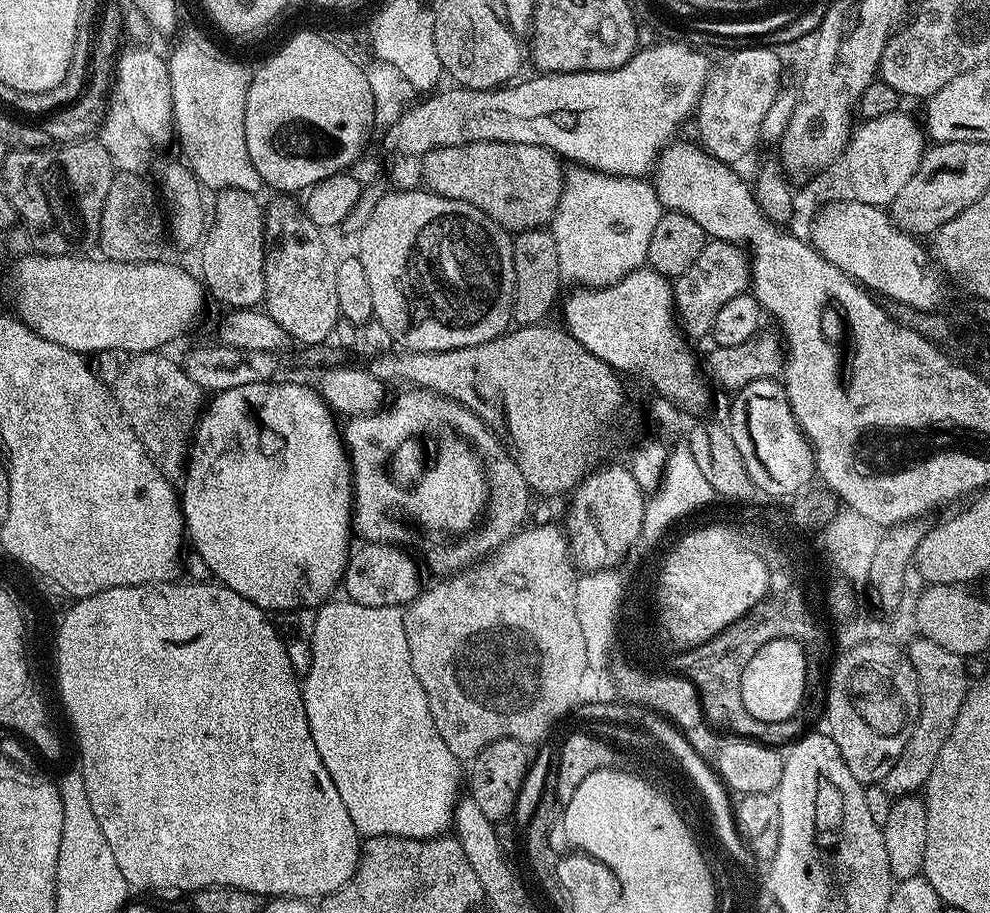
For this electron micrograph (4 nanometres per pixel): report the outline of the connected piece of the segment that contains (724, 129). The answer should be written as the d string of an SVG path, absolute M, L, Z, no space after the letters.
M761 46L762 48L737 47L727 53L728 57L720 65L713 67L708 74L708 80L696 104L694 121L696 128L700 131L699 143L705 152L714 158L725 162L737 162L761 139L760 127L770 104L782 89L780 83L780 56L775 47Z

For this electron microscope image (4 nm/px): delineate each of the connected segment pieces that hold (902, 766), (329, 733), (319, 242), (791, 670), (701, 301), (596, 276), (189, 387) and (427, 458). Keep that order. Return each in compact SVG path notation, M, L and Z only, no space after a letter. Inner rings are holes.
M917 639L906 648L906 655L916 672L916 681L920 687L920 713L906 746L902 746L902 754L898 754L894 766L884 775L882 781L883 788L893 798L919 793L927 784L938 762L938 754L942 754L942 746L946 746L946 738L950 738L954 722L964 701L970 696L965 657L938 646L938 642L933 640Z
M347 598L333 599L320 605L315 613L316 621L312 624L312 661L310 670L302 677L302 691L306 718L310 722L310 734L314 738L314 746L318 746L318 754L322 754L322 762L334 782L338 786L338 794L342 794L342 802L350 813L350 822L354 822L356 831L361 837L369 836L405 836L426 840L430 836L438 836L449 831L452 813L458 799L456 786L461 785L462 770L454 754L450 754L450 746L442 742L442 734L438 734L434 718L430 714L430 702L426 698L426 690L422 690L422 682L418 682L418 674L414 674L414 666L410 666L410 646L406 642L406 626L404 612L399 608L383 608L382 606L362 606Z
M276 198L272 205L267 205L266 215L264 217L264 239L266 241L266 275L268 278L268 288L264 291L264 302L263 307L266 309L267 314L270 318L274 318L278 322L279 326L282 326L283 330L286 330L286 334L292 339L297 345L307 346L311 344L323 344L329 338L328 335L336 328L336 323L341 323L342 317L338 310L338 289L337 289L337 277L336 269L333 261L328 261L328 252L324 249L324 240L322 237L321 229L314 226L314 222L310 222L310 218L304 213L303 207L299 203L295 204L295 199L292 198Z
M778 639L767 642L747 663L742 674L742 700L754 718L762 722L785 723L795 716L808 691L808 656L799 639Z
M709 239L694 266L674 280L674 312L683 335L696 340L707 337L714 326L714 318L718 318L718 310L722 310L730 298L745 295L749 288L750 260L745 249L725 240Z
M569 167L556 215L550 221L550 231L558 246L561 277L598 289L645 267L650 238L665 211L655 187L647 179L607 176L592 168Z
M163 351L141 352L133 355L132 360L124 368L124 373L114 383L114 395L124 419L134 430L134 434L142 442L142 446L148 451L152 461L160 468L167 480L176 482L183 477L186 471L186 461L190 456L190 433L198 423L198 417L202 412L202 391L198 385L187 377L183 367L176 364L168 356L163 356Z
M408 386L403 389L392 400L389 408L381 407L379 410L371 411L367 414L356 414L351 417L352 420L348 425L343 425L342 439L348 454L348 459L352 468L351 492L354 501L354 511L352 513L351 527L361 537L361 541L370 544L393 544L400 539L401 545L407 546L413 553L420 552L420 556L424 559L424 564L432 572L437 572L440 578L448 578L453 574L473 567L492 554L496 549L512 539L517 532L525 527L524 519L528 516L528 496L530 497L530 489L526 478L522 478L522 470L518 470L515 459L510 455L509 449L502 443L495 431L489 425L485 424L471 408L462 406L456 400L451 400L449 396L439 396L437 394L426 397L425 389L415 386ZM448 528L452 532L461 532L464 537L457 542L456 548L448 548Z

